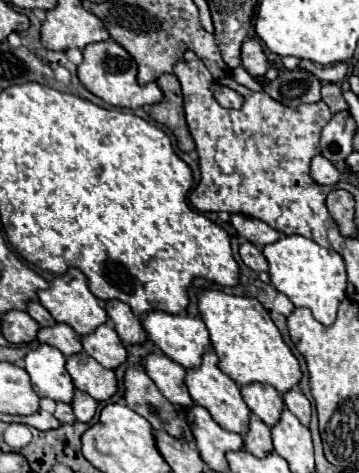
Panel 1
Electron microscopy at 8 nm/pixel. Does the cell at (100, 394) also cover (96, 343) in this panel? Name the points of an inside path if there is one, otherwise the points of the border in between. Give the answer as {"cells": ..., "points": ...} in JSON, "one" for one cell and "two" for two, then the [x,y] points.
{"cells":"two","points":[[83,351],[86,351],[86,354],[92,356],[92,358],[94,358],[96,362],[99,362],[104,368],[108,368],[108,370],[114,371]]}

